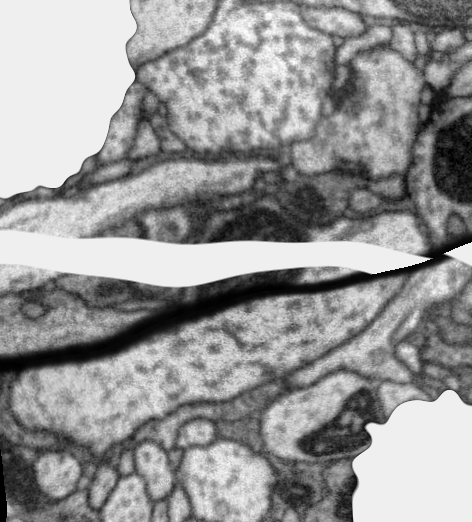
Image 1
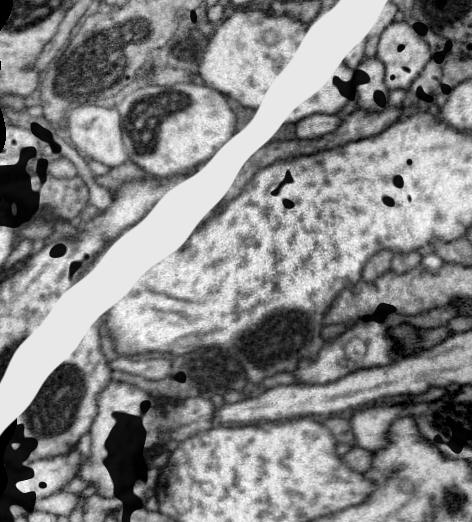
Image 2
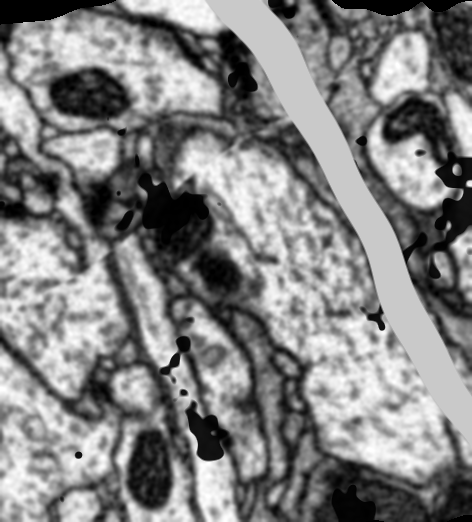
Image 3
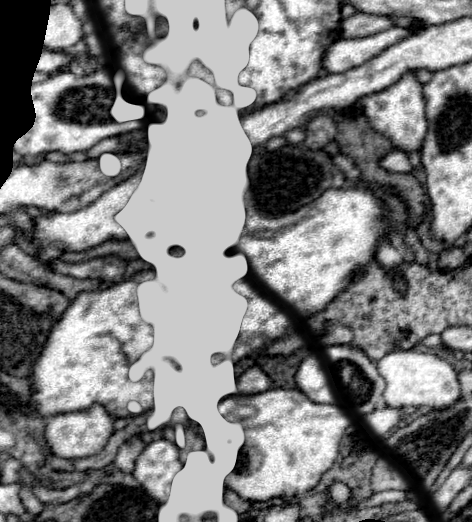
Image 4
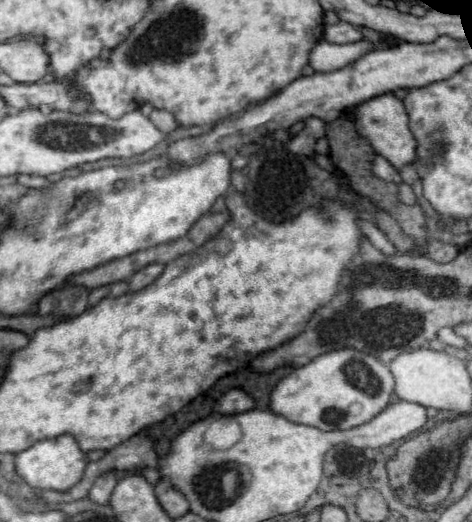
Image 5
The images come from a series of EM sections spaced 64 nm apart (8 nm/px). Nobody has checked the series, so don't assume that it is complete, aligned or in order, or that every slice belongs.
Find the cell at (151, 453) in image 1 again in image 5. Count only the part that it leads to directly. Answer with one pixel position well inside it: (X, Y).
(172, 500)

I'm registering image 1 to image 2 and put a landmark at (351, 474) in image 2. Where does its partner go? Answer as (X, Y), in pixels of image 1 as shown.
(150, 91)

